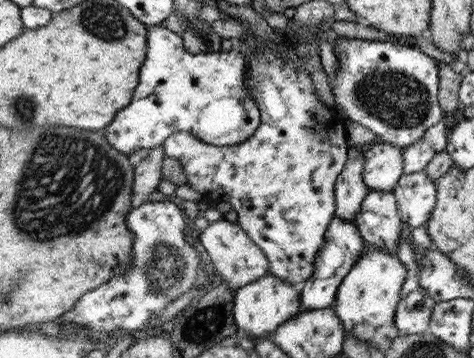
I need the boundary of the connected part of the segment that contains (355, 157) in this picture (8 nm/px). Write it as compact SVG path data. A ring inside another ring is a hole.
M349 146L349 163L336 183L336 215L352 223L355 223L353 219L361 211L363 199L370 190L362 175L365 157L363 152L362 147Z

